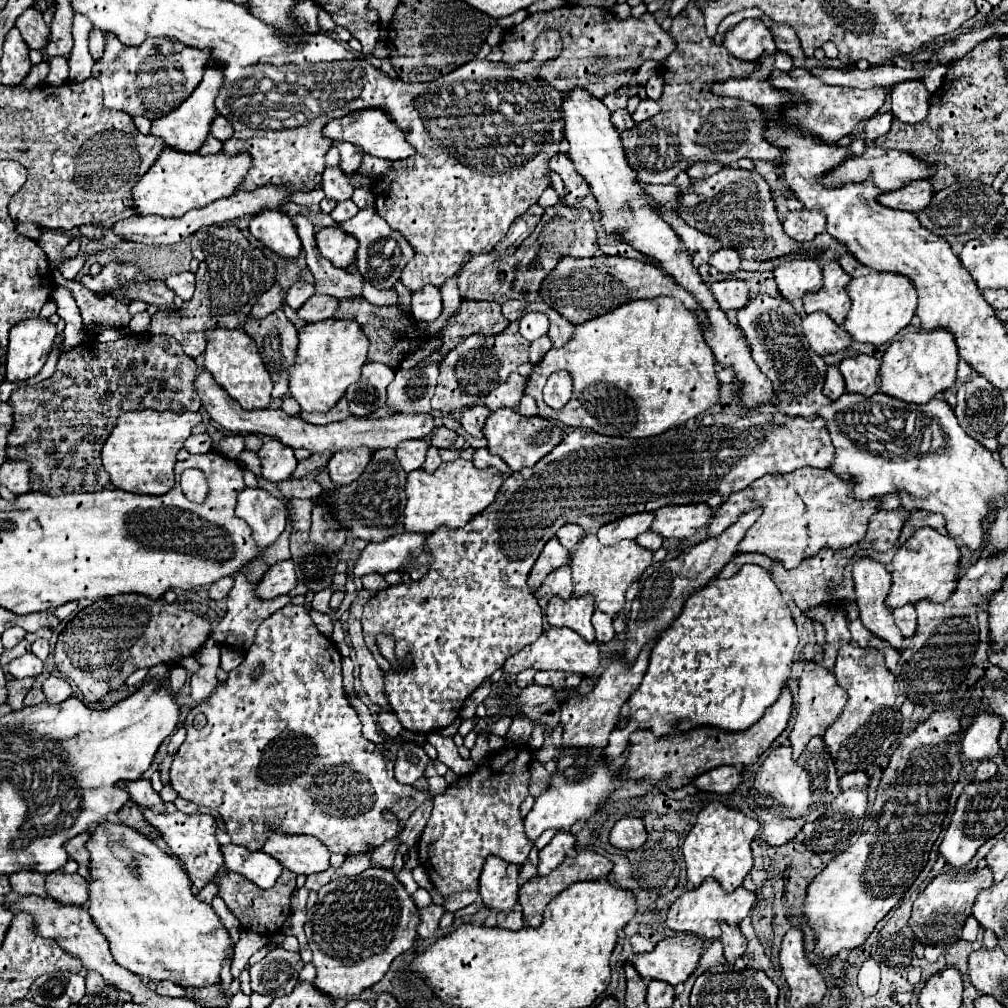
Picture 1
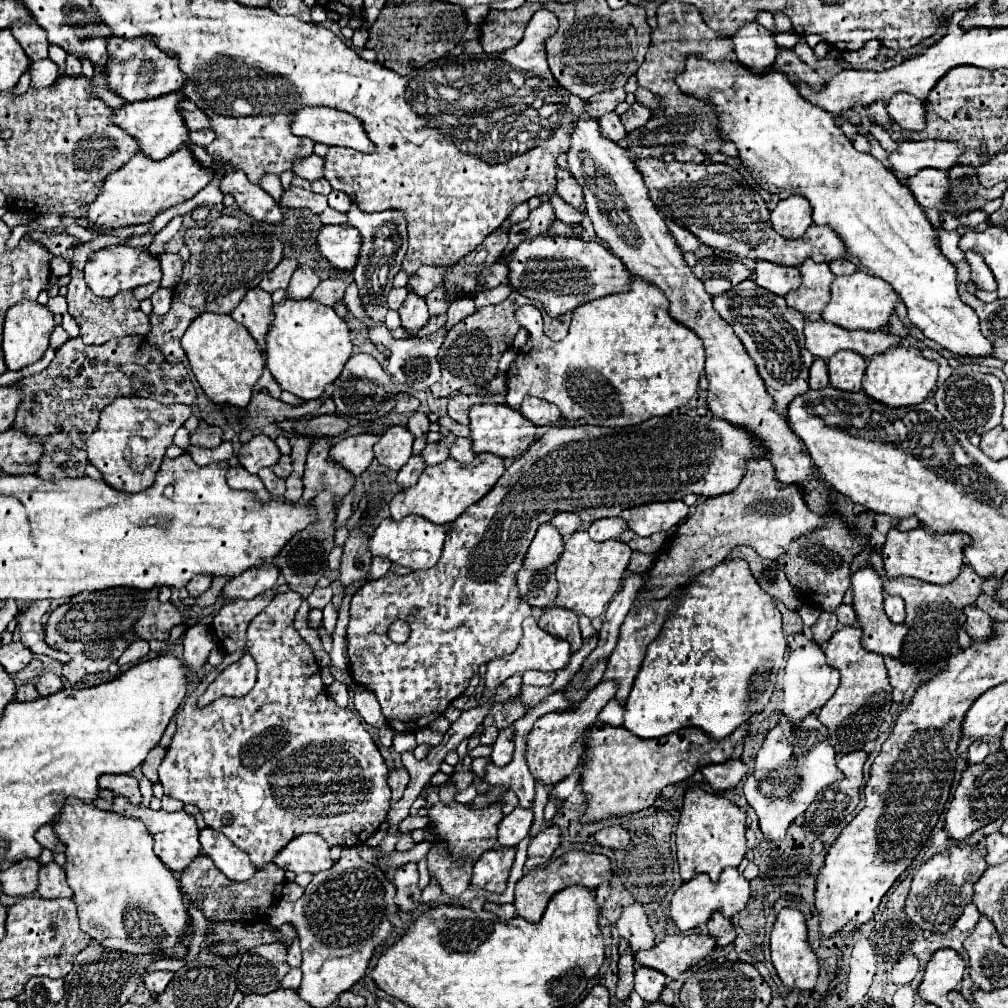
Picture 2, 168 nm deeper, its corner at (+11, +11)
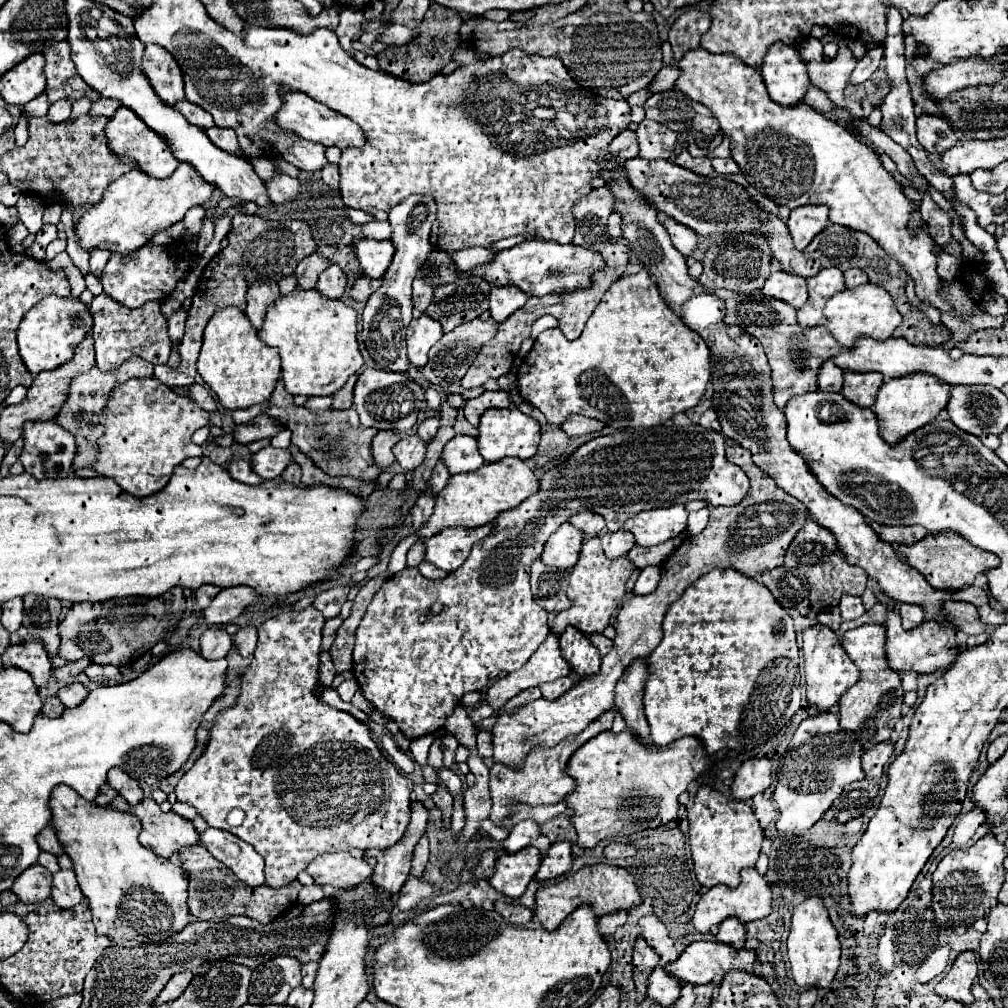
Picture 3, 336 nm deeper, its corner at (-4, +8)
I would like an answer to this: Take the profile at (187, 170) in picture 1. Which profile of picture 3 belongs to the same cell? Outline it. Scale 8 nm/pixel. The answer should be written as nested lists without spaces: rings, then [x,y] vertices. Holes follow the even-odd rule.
[[[179,164],[177,170],[163,180],[151,178],[139,168],[133,168],[107,186],[101,202],[91,206],[73,226],[73,230],[81,248],[87,252],[101,248],[127,256],[143,248],[157,232],[163,232],[175,222],[183,220],[189,208],[209,202],[211,196],[213,184],[207,184],[203,178],[199,178],[191,164]]]

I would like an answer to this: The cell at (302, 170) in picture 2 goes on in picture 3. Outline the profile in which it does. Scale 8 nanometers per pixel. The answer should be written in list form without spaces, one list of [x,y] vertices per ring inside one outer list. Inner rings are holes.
[[[261,132],[261,138],[275,146],[277,158],[283,158],[285,162],[297,166],[299,170],[319,172],[327,164],[325,146],[321,144],[285,132]]]

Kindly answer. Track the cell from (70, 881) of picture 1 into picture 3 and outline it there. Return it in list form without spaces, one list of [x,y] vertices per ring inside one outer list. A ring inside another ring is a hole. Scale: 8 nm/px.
[[[59,870],[57,874],[53,874],[51,898],[63,910],[73,908],[79,902],[85,902],[83,892],[77,888],[77,878],[73,870]]]

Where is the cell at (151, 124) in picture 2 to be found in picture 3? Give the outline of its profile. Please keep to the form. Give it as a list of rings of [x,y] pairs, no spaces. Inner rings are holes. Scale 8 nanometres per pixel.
[[[125,106],[117,108],[115,114],[109,118],[105,136],[107,136],[107,146],[113,148],[113,152],[117,152],[119,158],[131,158],[135,162],[135,166],[139,166],[139,170],[147,172],[147,176],[167,178],[169,174],[175,172],[175,168],[179,164],[175,160],[175,156],[171,154],[171,148],[167,146],[167,142],[161,136],[157,136],[153,130],[145,128],[145,124],[139,122],[135,112],[129,112]]]

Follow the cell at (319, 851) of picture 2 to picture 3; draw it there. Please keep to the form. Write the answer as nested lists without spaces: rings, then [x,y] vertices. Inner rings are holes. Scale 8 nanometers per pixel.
[[[349,852],[323,854],[307,866],[307,872],[317,884],[331,884],[333,888],[355,888],[373,876],[373,868],[365,858],[353,858]]]

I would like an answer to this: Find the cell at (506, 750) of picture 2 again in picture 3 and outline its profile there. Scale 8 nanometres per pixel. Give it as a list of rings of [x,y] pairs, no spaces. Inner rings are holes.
[[[595,634],[595,636],[589,636],[589,642],[599,650],[599,654],[601,656],[605,656],[605,654],[609,654],[611,652],[611,648],[613,648],[613,642],[609,640],[609,638],[605,638],[603,634]]]

